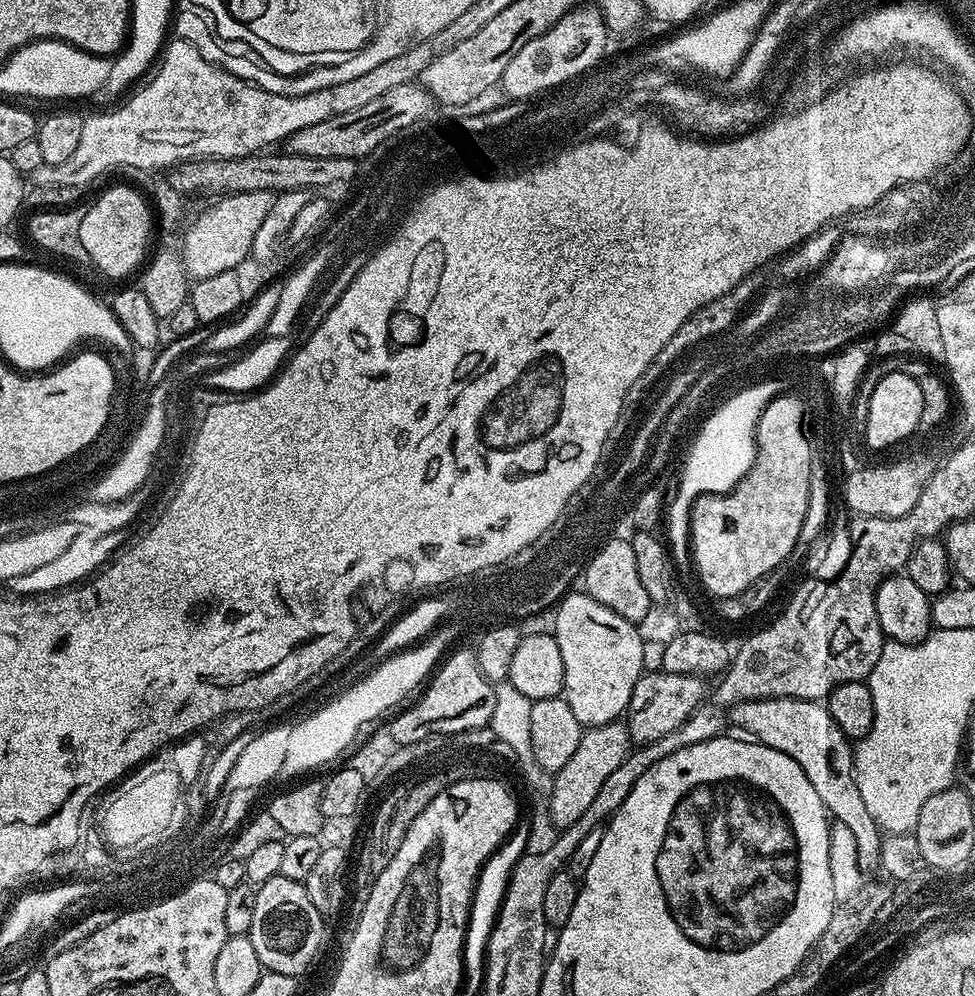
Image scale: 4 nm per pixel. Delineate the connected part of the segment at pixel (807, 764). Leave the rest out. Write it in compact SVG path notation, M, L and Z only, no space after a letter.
M766 698L747 700L735 704L730 709L730 724L744 728L743 735L774 750L782 750L810 778L810 786L822 798L822 806L835 823L846 826L859 848L876 848L876 837L881 829L870 812L866 810L865 799L858 790L856 770L853 764L853 745L834 722L828 712L827 703L819 700L799 700L798 698Z

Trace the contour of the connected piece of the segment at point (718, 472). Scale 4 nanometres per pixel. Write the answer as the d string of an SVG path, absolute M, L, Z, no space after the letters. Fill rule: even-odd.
M705 415L701 424L700 433L684 460L680 485L675 485L676 497L671 497L666 512L666 524L668 520L668 528L672 532L687 533L690 528L688 519L697 498L705 494L729 492L750 470L756 457L756 434L750 434L750 430L756 430L752 422L716 422Z

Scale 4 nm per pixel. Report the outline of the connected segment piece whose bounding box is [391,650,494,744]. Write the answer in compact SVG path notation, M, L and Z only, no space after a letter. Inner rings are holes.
M475 651L456 652L449 660L448 658L449 656L427 681L428 689L421 694L420 701L410 705L401 715L391 717L395 723L396 739L409 744L431 736L453 736L456 732L469 732L491 725L494 714L494 685L482 674Z

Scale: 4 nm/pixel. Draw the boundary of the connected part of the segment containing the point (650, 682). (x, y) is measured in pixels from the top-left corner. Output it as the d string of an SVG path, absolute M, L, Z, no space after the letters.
M645 671L634 686L634 694L628 703L626 727L628 739L633 745L649 744L658 738L666 738L675 728L681 728L692 713L705 703L705 677L690 674L670 674L666 671Z

